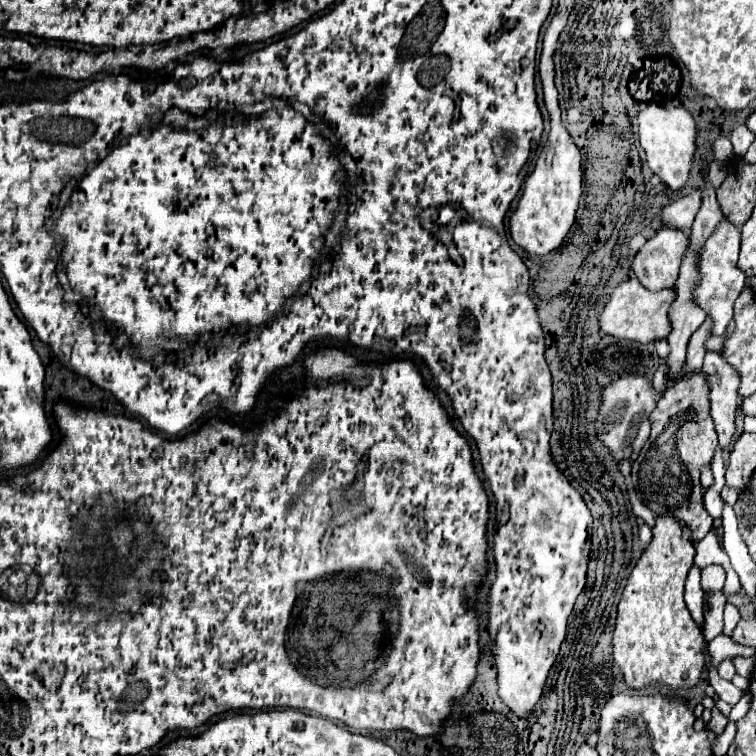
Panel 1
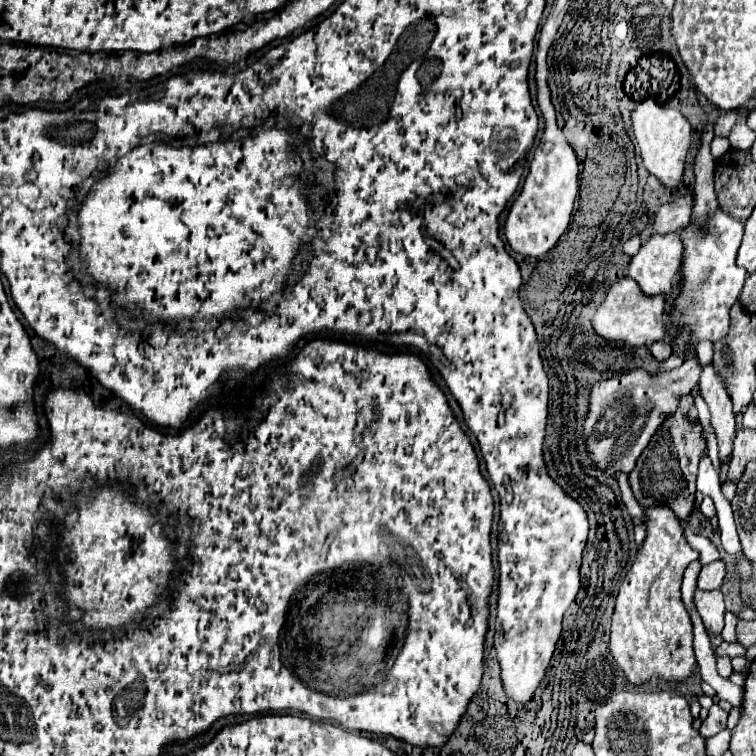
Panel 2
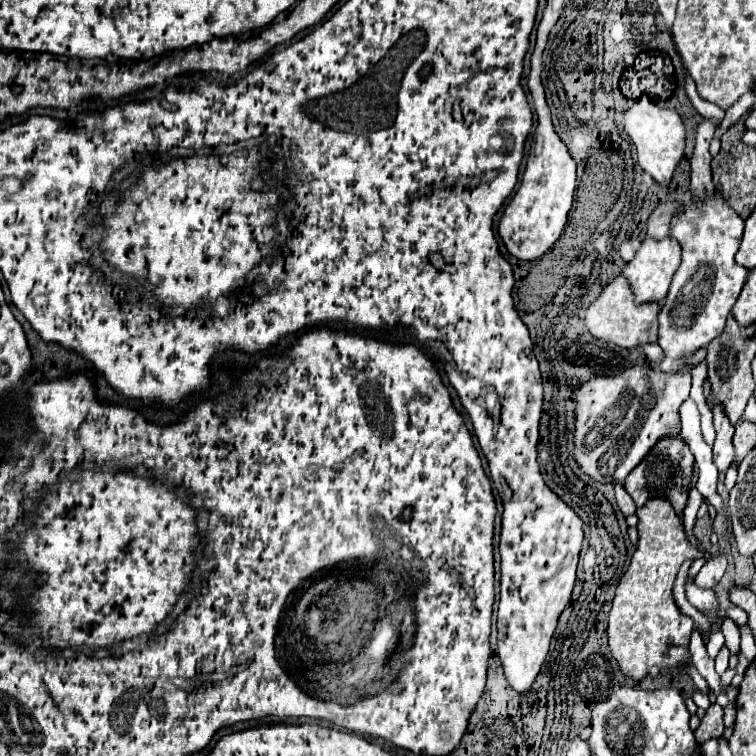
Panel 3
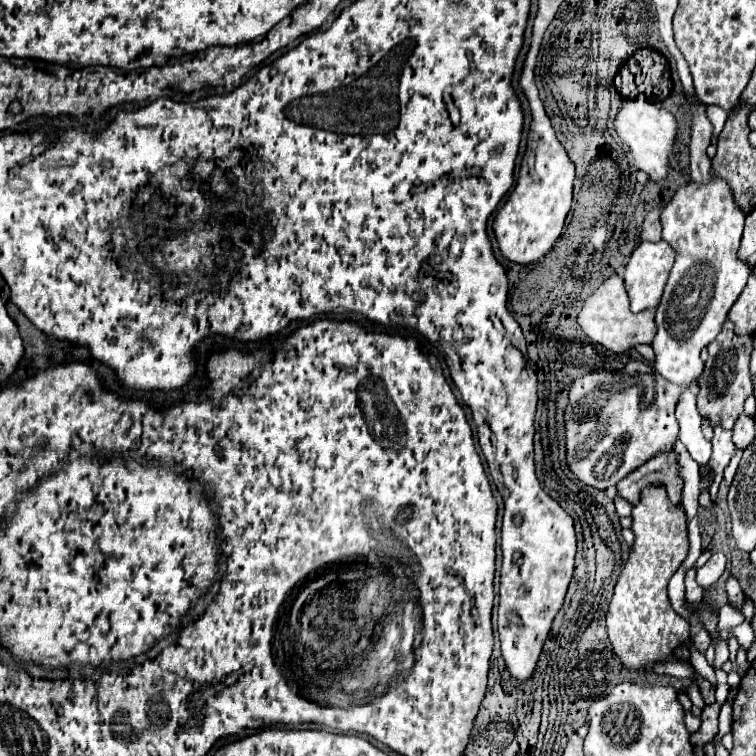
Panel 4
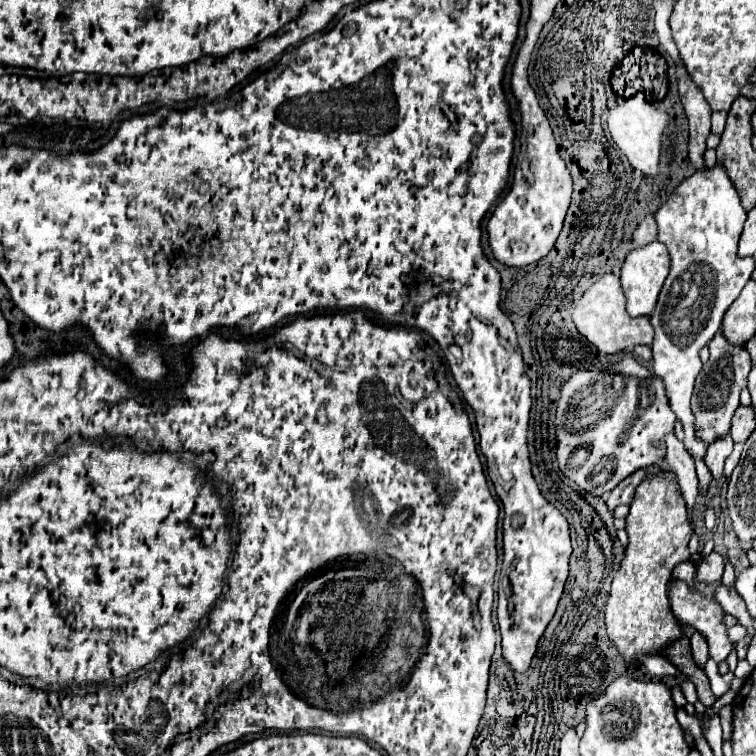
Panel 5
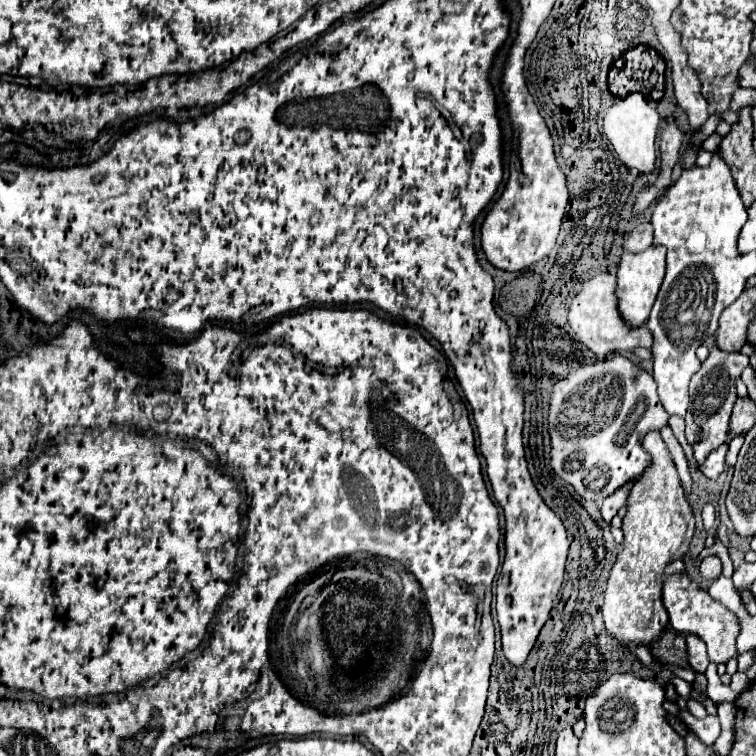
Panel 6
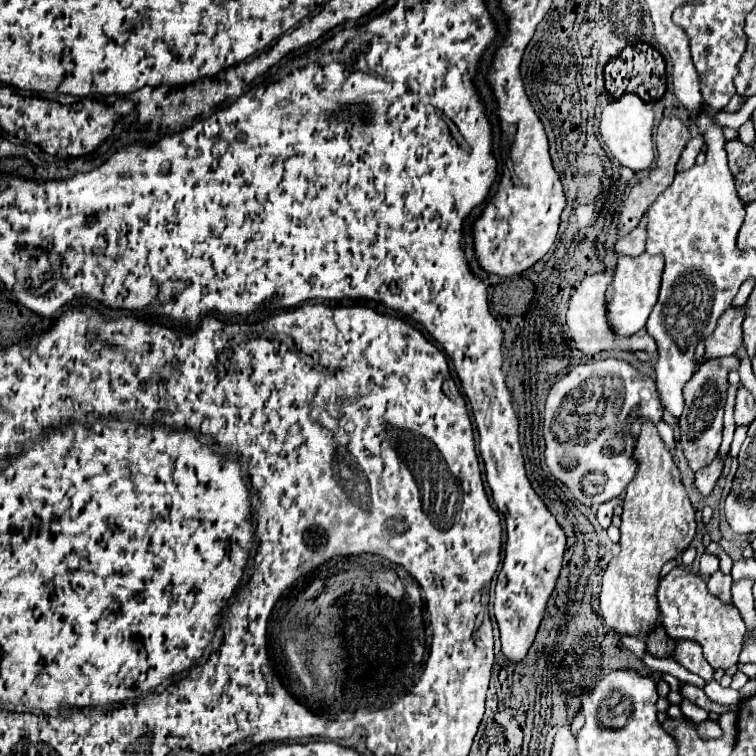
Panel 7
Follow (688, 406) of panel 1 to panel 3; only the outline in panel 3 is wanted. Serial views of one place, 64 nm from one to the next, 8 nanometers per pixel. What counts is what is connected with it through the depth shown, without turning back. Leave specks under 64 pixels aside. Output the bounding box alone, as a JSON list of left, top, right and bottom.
[624,434,694,516]

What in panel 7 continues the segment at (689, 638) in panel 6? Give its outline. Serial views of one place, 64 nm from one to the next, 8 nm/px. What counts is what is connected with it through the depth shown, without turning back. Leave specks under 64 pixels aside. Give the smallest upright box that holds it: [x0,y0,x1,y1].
[674,640,712,682]

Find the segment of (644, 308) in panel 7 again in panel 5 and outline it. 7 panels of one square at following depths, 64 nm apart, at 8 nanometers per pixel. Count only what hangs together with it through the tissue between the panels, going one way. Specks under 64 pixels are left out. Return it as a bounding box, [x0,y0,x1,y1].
[622,242,670,316]

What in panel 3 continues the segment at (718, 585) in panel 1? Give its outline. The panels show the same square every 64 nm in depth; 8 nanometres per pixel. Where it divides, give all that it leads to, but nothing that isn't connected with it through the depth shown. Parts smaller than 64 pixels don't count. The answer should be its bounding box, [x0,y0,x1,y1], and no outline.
[694,556,726,588]

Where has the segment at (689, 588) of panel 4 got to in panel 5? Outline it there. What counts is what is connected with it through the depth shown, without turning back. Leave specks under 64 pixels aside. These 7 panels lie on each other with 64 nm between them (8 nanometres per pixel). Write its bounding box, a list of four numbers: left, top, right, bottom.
[672,562,696,590]

